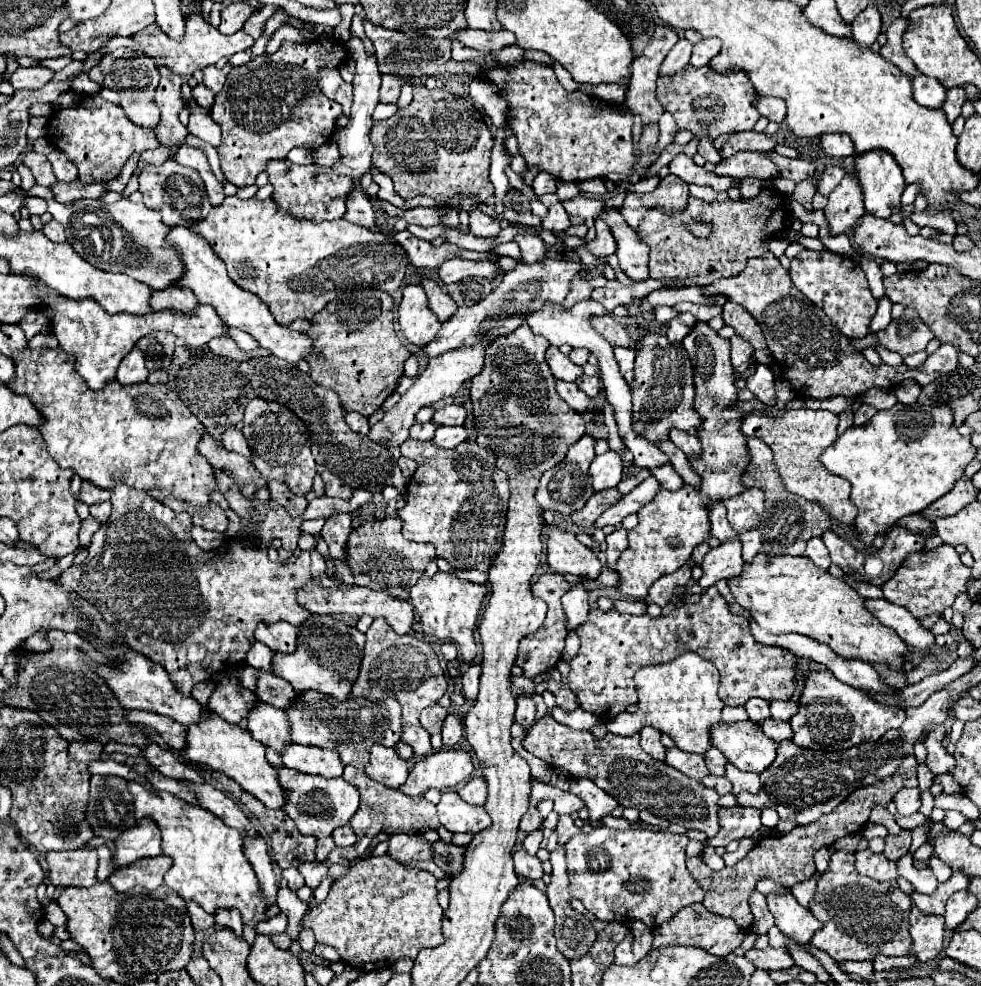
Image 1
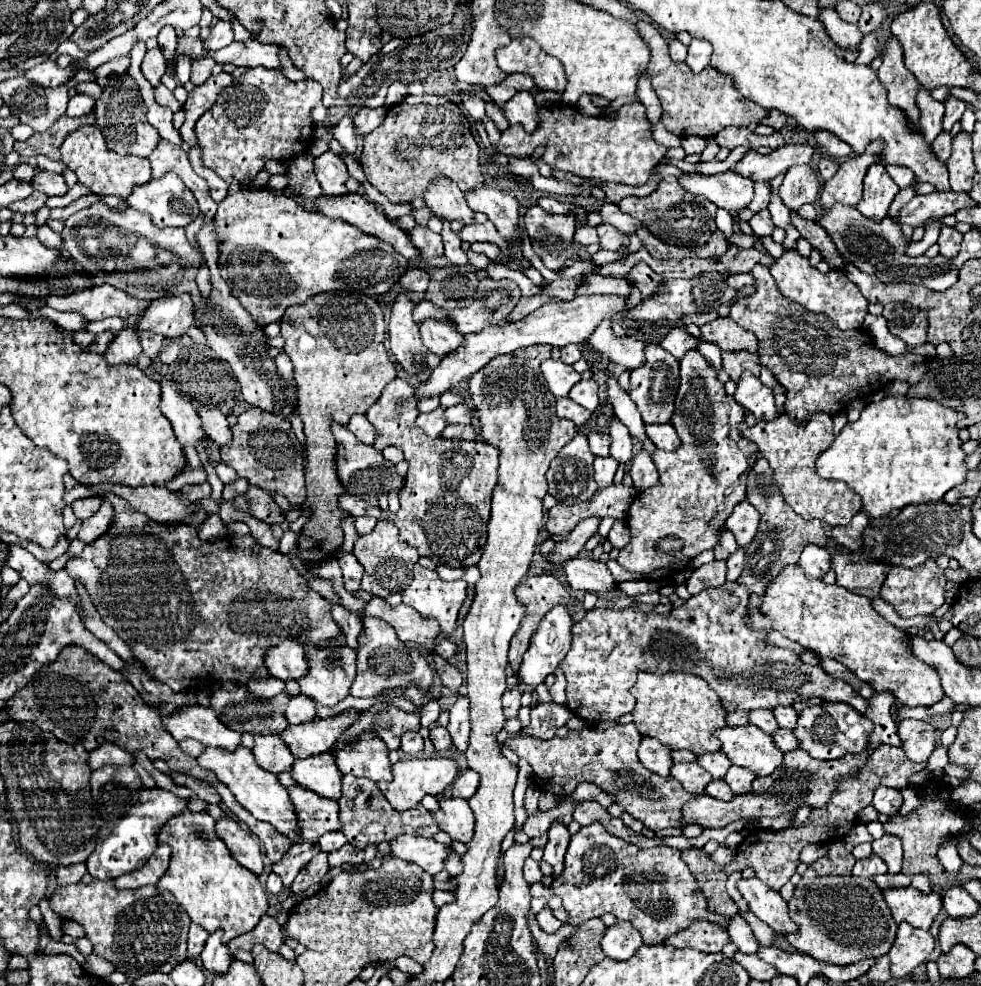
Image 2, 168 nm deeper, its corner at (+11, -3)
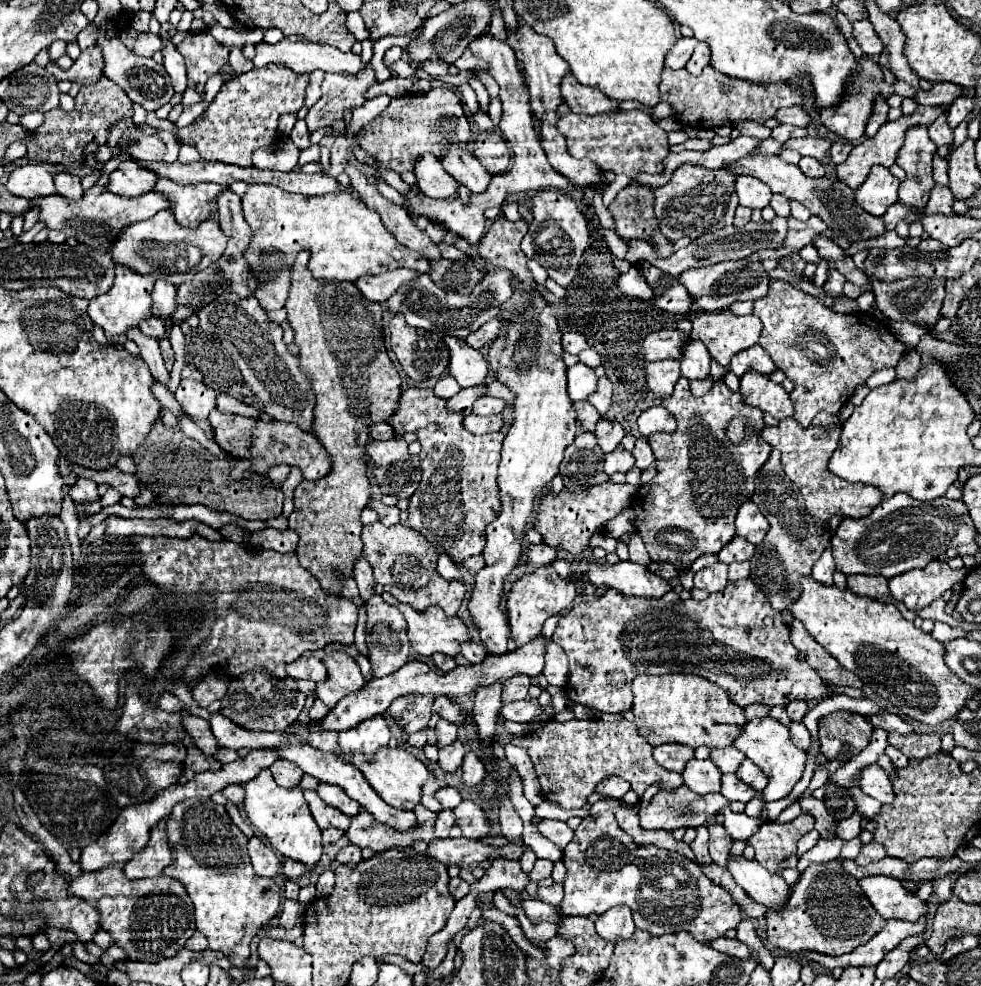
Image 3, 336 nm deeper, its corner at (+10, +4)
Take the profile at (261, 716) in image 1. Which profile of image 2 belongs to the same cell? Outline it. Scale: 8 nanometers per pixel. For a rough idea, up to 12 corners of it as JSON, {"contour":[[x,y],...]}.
{"contour":[[280,734],[254,736],[256,764],[272,774],[290,772],[294,758]]}

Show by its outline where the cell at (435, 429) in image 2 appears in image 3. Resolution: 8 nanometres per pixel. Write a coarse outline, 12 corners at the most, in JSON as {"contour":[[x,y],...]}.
{"contour":[[485,385],[461,389],[447,399],[447,411],[469,415],[473,401]]}

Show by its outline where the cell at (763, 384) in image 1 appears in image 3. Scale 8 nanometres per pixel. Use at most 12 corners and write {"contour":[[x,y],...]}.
{"contour":[[757,371],[741,377],[747,405],[775,419],[793,417],[787,391]]}

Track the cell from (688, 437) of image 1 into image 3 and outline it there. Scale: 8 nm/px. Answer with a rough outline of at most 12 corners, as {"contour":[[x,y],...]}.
{"contour":[[661,405],[637,419],[643,437],[675,431],[675,419]]}

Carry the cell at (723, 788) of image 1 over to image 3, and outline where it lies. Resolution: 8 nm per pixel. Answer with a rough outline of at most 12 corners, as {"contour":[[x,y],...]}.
{"contour":[[735,773],[721,777],[721,795],[727,801],[753,799],[755,791]]}

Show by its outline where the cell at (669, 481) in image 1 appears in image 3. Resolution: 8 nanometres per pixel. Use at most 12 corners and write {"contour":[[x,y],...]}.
{"contour":[[645,437],[635,441],[635,467],[647,469],[655,461]]}

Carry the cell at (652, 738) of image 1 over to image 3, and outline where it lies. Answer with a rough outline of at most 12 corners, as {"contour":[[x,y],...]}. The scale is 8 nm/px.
{"contour":[[679,743],[653,747],[653,757],[667,771],[681,773],[693,749]]}

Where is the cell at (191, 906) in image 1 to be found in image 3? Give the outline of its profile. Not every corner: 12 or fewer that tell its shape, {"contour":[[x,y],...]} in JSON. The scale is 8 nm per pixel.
{"contour":[[201,931],[187,941],[191,951],[205,951],[207,939]]}

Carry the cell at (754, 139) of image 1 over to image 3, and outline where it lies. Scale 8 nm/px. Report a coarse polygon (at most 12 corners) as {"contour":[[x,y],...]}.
{"contour":[[777,125],[771,137],[779,143],[791,137],[805,137],[805,129],[791,125]]}

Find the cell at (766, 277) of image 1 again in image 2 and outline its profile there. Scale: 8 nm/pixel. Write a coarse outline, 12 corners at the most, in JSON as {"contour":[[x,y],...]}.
{"contour":[[756,264],[756,292],[730,318],[760,340],[806,424],[892,380],[918,382],[926,358],[878,350],[784,298]]}

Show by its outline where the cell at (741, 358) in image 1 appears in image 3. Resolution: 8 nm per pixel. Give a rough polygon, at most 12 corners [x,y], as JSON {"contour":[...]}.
{"contour":[[761,345],[731,357],[729,371],[741,377],[749,369],[775,371]]}

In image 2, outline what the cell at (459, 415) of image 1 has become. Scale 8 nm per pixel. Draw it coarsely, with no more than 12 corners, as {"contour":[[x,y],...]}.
{"contour":[[466,404],[446,410],[450,424],[470,424],[472,410]]}

